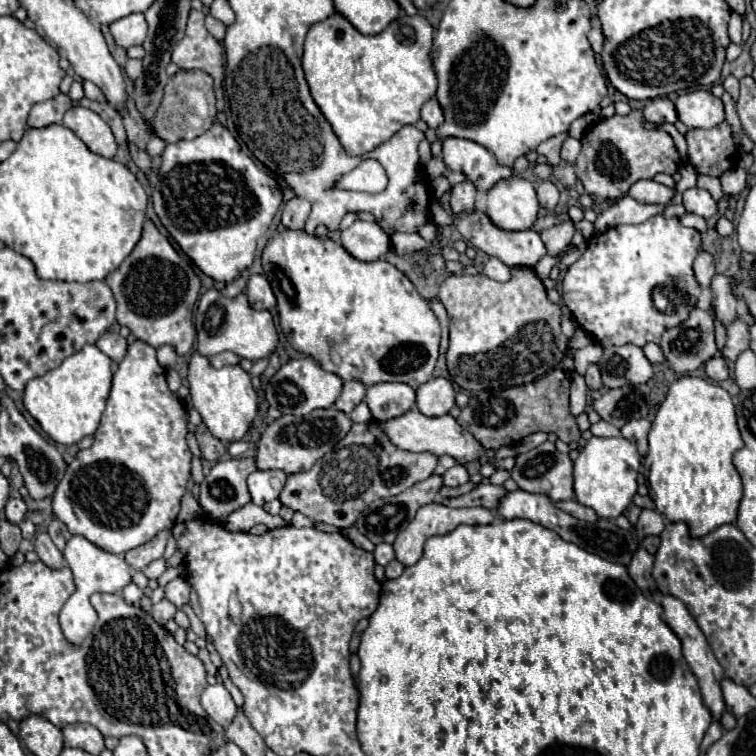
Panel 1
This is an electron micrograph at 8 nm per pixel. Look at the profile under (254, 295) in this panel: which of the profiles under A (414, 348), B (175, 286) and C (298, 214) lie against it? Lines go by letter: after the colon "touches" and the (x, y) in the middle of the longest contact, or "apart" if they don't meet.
A: touches (270, 287)
B: apart
C: apart

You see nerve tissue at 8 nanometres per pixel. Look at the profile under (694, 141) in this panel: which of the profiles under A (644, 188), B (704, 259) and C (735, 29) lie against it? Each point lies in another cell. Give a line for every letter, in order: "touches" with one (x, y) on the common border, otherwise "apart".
A: apart
B: apart
C: apart

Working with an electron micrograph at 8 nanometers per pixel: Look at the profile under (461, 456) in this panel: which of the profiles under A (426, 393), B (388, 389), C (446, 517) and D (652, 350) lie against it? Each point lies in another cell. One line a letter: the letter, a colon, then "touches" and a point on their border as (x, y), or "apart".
A: touches (427, 415)
B: touches (397, 417)
C: apart
D: apart

